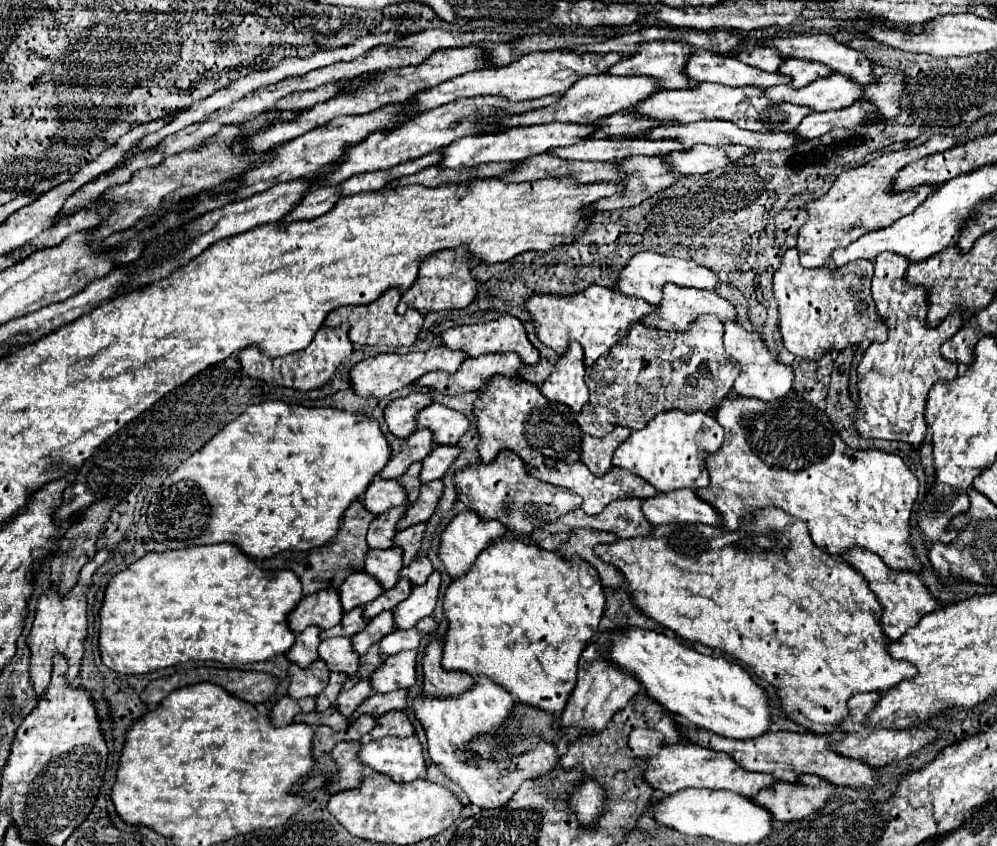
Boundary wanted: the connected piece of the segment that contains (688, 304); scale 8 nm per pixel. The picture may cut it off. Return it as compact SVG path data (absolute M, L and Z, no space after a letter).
M666 284L662 288L662 302L656 306L654 314L648 314L642 322L660 330L682 332L700 314L716 314L722 322L736 320L734 306L716 292Z

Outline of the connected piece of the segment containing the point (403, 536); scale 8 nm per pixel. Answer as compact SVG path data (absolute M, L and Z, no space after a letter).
M416 524L416 526L410 526L406 530L396 532L394 546L404 550L404 566L408 566L412 562L412 558L418 554L424 530L426 530L426 524Z

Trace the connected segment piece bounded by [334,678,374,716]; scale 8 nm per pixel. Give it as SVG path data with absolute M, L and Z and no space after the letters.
M364 678L364 680L360 680L358 684L354 684L350 690L340 692L334 706L336 706L336 710L338 710L340 714L350 716L350 714L352 714L366 698L370 698L372 694L374 694L374 690L372 690L372 686L370 686L370 680Z

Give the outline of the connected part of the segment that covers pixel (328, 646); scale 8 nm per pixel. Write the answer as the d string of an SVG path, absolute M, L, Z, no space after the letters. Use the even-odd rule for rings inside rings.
M330 638L318 646L320 660L326 662L330 672L344 672L348 676L358 672L358 654L352 650L350 638Z

